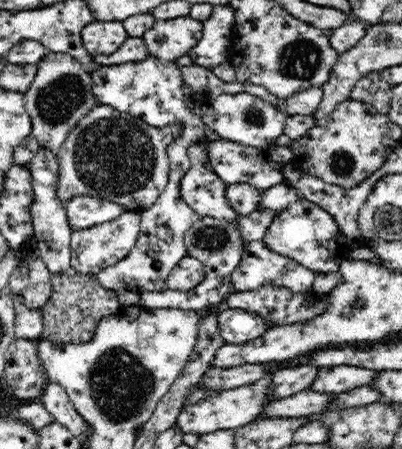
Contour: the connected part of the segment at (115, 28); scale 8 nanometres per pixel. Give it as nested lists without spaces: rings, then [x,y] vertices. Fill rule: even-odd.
[[[95,20],[82,30],[83,47],[90,54],[112,54],[126,40],[128,34],[122,22]]]

